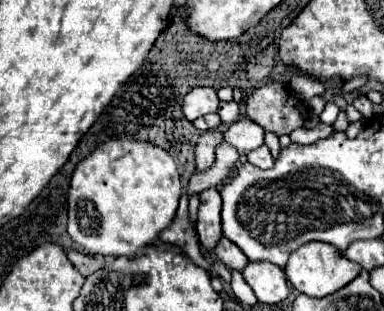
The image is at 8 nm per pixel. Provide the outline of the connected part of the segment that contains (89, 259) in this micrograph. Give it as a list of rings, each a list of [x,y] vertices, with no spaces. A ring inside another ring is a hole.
[[[67,251],[67,257],[83,277],[89,277],[97,269],[101,269],[101,263],[93,255],[83,255],[79,251]]]

